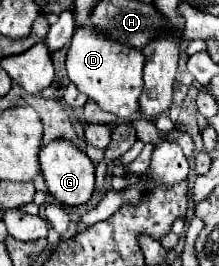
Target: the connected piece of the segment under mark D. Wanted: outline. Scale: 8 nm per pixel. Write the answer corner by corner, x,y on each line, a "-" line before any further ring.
78,27
74,31
66,55
68,77
78,87
78,91
94,99
102,111
122,117
122,101
132,101
132,97
136,97
132,93
136,93
136,85
140,85
142,81
142,67
144,67
142,51
136,51
134,47
122,47
122,43
112,43
98,35
92,27

